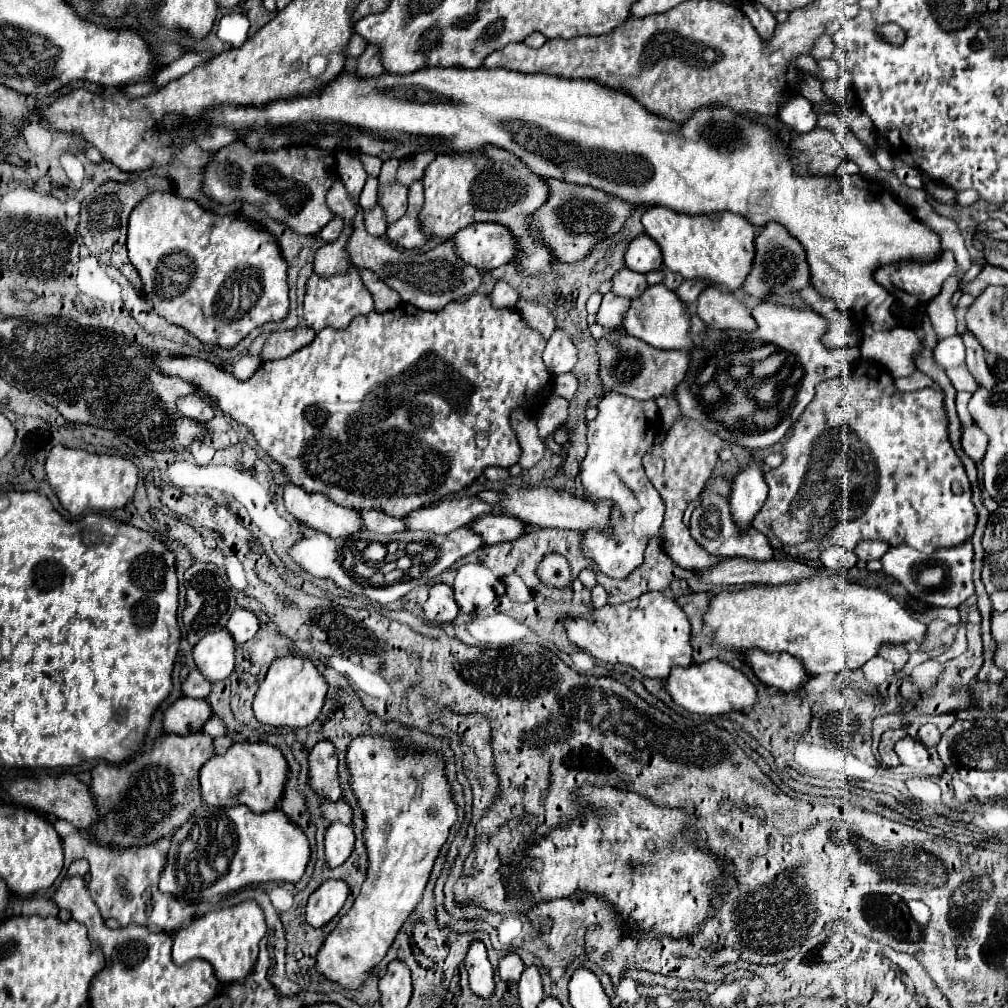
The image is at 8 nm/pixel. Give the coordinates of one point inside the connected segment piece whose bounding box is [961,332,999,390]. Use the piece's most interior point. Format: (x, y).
(975, 356)

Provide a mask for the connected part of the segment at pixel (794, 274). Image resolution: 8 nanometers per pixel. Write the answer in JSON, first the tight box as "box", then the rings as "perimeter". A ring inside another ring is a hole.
{"box":[741,222,809,302],"perimeter":[[[769,222],[755,238],[755,256],[751,272],[747,274],[741,290],[745,296],[753,296],[763,302],[769,296],[783,298],[809,286],[809,266],[805,260],[803,246],[777,222]]]}

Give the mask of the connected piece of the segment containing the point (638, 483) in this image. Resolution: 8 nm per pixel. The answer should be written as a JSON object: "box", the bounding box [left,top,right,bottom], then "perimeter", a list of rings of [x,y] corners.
{"box":[581,392,665,578],"perimeter":[[[609,392],[597,408],[599,416],[587,424],[589,450],[581,462],[581,480],[587,500],[611,500],[615,508],[611,528],[605,534],[593,530],[583,534],[583,552],[607,576],[627,578],[629,572],[641,564],[649,538],[659,534],[663,522],[661,506],[665,504],[643,468],[643,456],[649,452],[649,446],[653,446],[657,436],[657,428],[651,426],[661,426],[659,408],[655,400],[635,400],[617,392]]]}

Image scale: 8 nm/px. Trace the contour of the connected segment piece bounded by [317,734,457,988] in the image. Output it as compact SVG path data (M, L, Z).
M391 734L357 736L347 750L351 788L365 812L369 872L353 908L317 954L317 970L345 988L357 988L375 968L397 932L415 912L429 882L435 858L457 822L457 804L445 776L445 760L431 750L417 750Z

